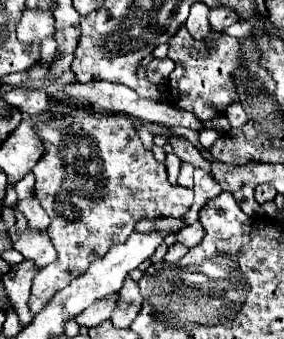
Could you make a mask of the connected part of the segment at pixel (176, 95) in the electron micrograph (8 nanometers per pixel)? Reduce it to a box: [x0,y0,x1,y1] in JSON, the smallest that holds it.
[168,28,240,122]

